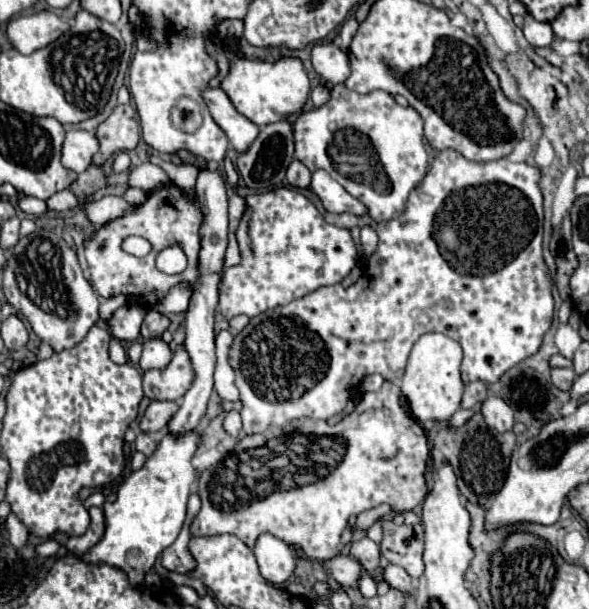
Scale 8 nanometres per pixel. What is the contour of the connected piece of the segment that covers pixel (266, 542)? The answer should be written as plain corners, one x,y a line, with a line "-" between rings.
260,535
254,547
254,555
260,567
262,577
272,585
284,585
296,569
296,557
286,543
274,539
272,535

